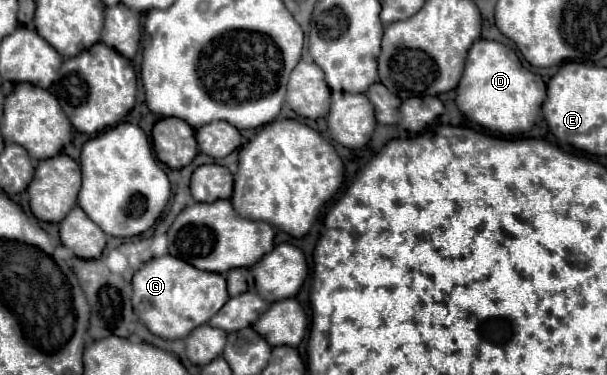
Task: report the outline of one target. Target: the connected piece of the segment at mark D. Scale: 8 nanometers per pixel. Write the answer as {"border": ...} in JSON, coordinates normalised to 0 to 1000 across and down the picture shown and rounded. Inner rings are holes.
{"border":[[[787,104],[774,125],[761,211],[751,232],[751,280],[774,323],[827,360],[863,355],[876,344],[896,264],[900,227],[893,205],[870,189],[843,131],[801,104]]]}

